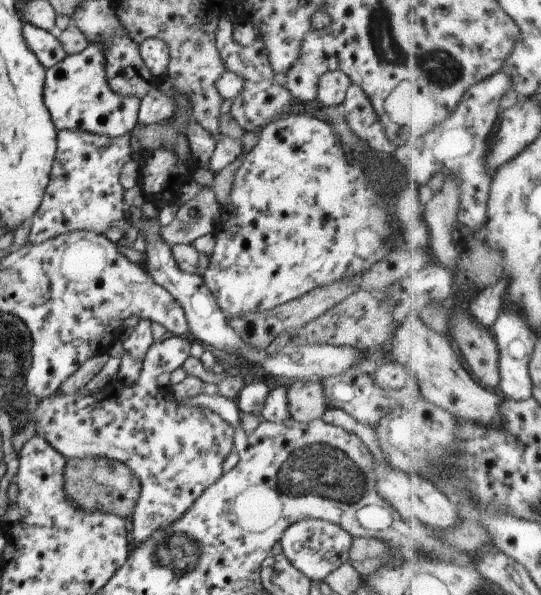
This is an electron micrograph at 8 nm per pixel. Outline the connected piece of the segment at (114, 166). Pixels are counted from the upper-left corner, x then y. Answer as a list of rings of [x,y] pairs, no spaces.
[[[61,129],[56,132],[56,145],[47,186],[40,205],[29,220],[30,227],[26,240],[32,245],[73,231],[93,231],[103,235],[107,229],[115,227],[119,220],[126,218],[121,204],[124,190],[120,185],[119,175],[121,167],[132,154],[129,135],[112,139],[83,131]]]

